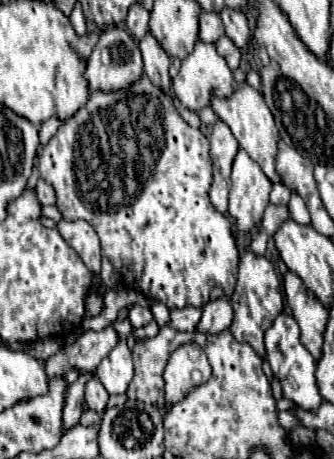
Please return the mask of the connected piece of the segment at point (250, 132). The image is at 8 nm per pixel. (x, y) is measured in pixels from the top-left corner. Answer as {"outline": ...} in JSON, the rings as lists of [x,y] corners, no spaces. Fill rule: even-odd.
{"outline":[[[243,83],[243,85],[239,85],[233,91],[233,95],[229,99],[217,99],[217,97],[213,97],[211,107],[219,115],[219,119],[229,125],[229,129],[233,131],[233,135],[239,141],[239,147],[243,147],[261,165],[261,169],[265,171],[265,175],[269,175],[269,179],[273,183],[281,183],[281,177],[279,177],[279,173],[275,169],[279,131],[275,127],[275,121],[273,121],[273,115],[269,111],[269,107],[265,105],[263,95],[257,89],[253,89],[247,83]]]}

